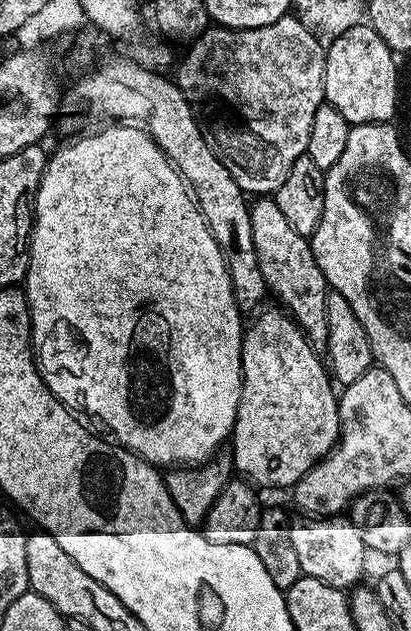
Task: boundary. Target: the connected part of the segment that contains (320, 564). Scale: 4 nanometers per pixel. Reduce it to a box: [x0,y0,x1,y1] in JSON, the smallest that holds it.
[290,514,368,589]

